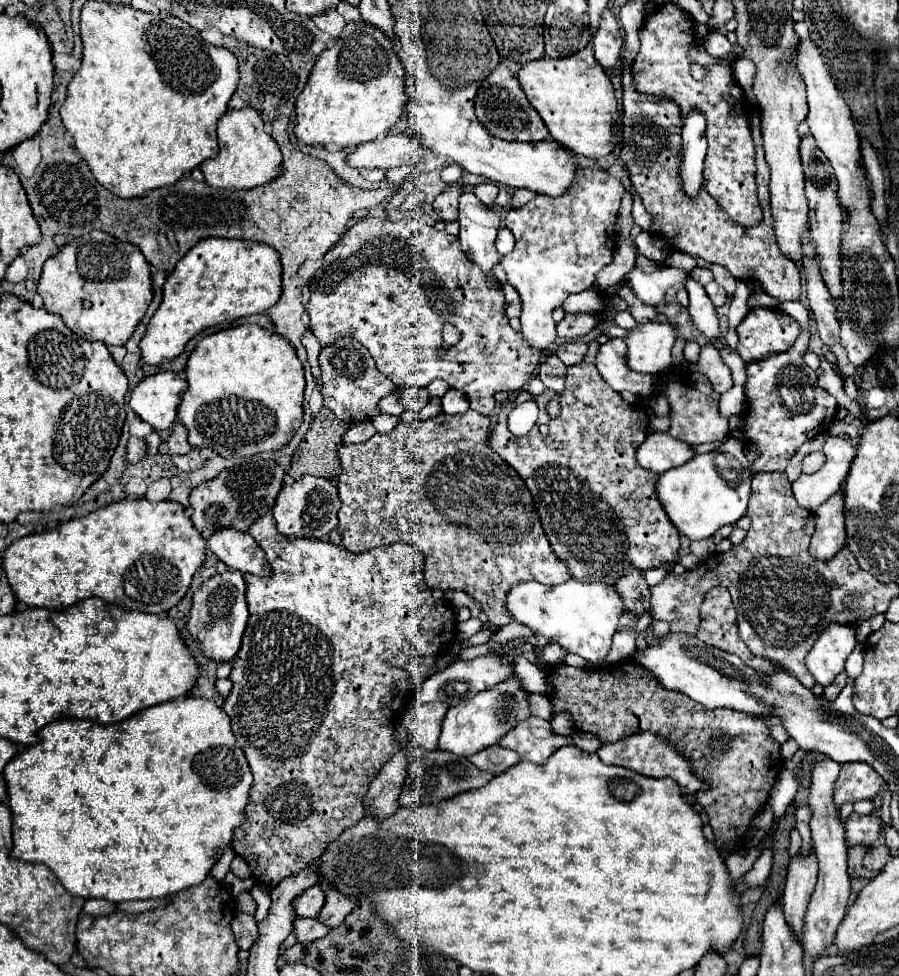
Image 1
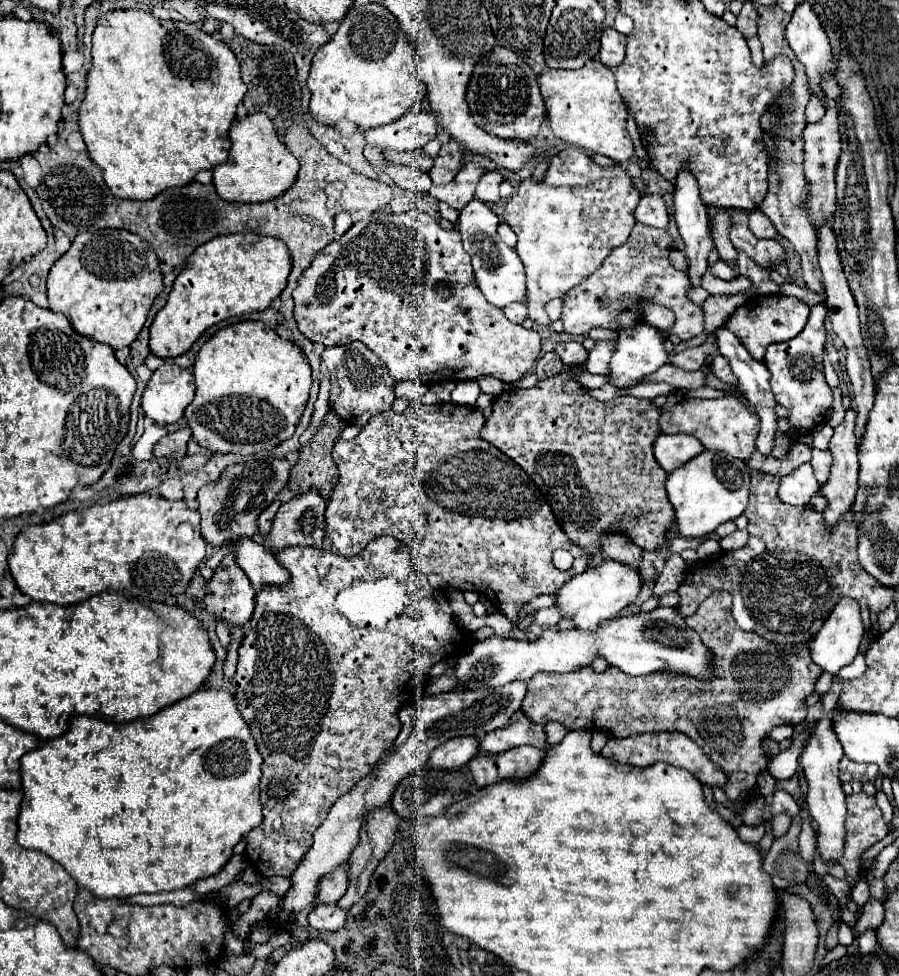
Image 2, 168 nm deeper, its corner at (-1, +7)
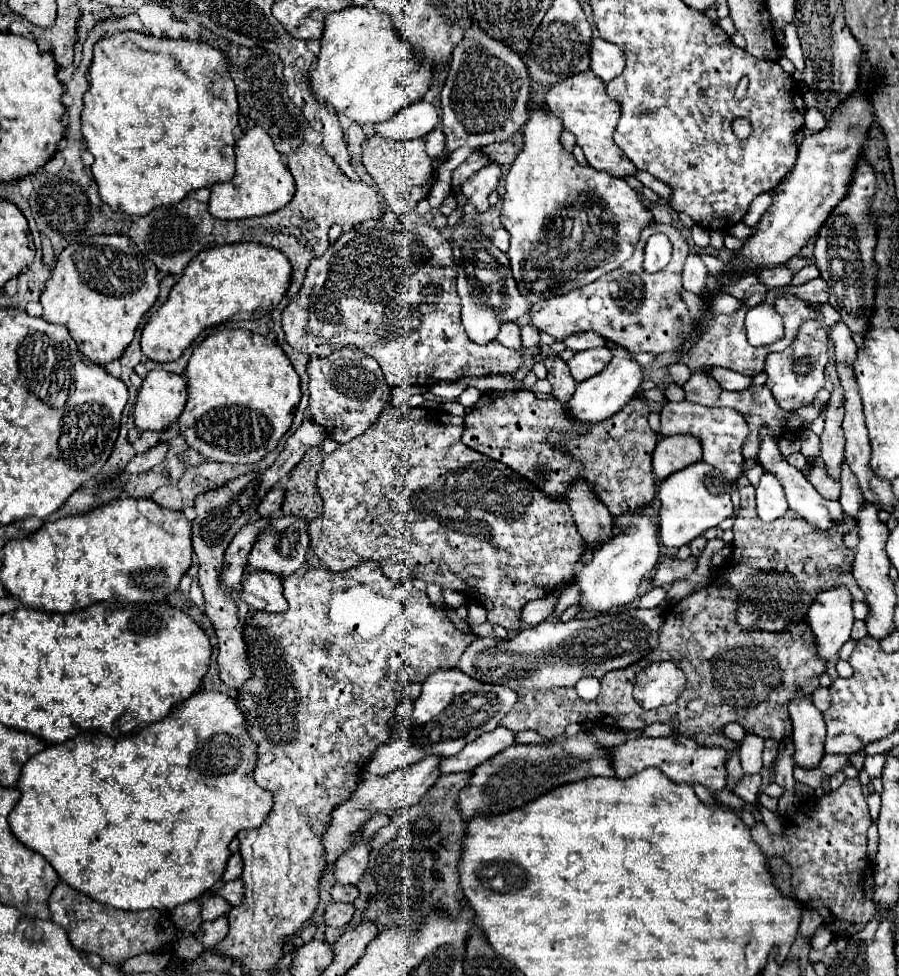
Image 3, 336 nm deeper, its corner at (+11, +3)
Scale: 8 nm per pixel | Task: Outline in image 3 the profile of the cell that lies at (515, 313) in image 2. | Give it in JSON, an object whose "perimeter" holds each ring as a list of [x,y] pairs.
{"perimeter":[[[505,321],[505,323],[501,325],[501,329],[499,329],[497,341],[501,341],[501,345],[505,345],[505,347],[511,347],[511,349],[519,349],[519,347],[521,347],[519,325],[517,325],[517,323],[511,323],[511,321]]]}

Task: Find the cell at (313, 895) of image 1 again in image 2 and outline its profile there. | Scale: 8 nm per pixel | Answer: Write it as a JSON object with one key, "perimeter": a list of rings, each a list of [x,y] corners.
{"perimeter":[[[345,861],[323,877],[323,881],[319,883],[319,891],[317,891],[317,897],[321,903],[337,903],[339,897],[345,895],[349,887],[347,871],[349,871],[349,863]]]}

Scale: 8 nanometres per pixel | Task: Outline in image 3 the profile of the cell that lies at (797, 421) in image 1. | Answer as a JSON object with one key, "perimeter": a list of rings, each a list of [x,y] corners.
{"perimeter":[[[805,321],[797,337],[793,339],[793,345],[789,345],[781,353],[769,353],[769,357],[765,359],[767,387],[771,389],[775,401],[783,411],[797,411],[799,407],[813,403],[817,391],[823,387],[823,369],[829,361],[827,349],[829,339],[823,325],[819,325],[819,321]]]}

